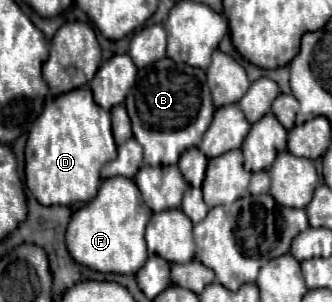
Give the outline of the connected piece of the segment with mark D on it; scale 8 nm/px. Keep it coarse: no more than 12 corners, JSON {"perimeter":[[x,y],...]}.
{"perimeter":[[90,87],[50,99],[26,141],[42,205],[90,201],[114,159]]}

